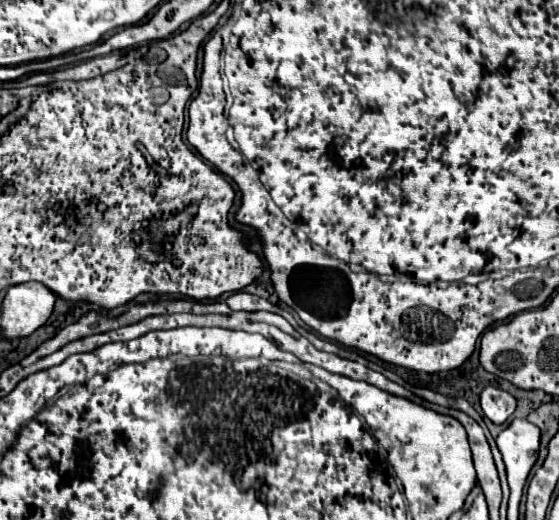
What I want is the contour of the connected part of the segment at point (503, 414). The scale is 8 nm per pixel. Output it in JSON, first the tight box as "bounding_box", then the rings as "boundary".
{"bounding_box":[481,387,517,425],"boundary":[[[485,387],[481,393],[481,409],[497,425],[505,423],[513,415],[515,407],[517,407],[517,401],[507,391]]]}

